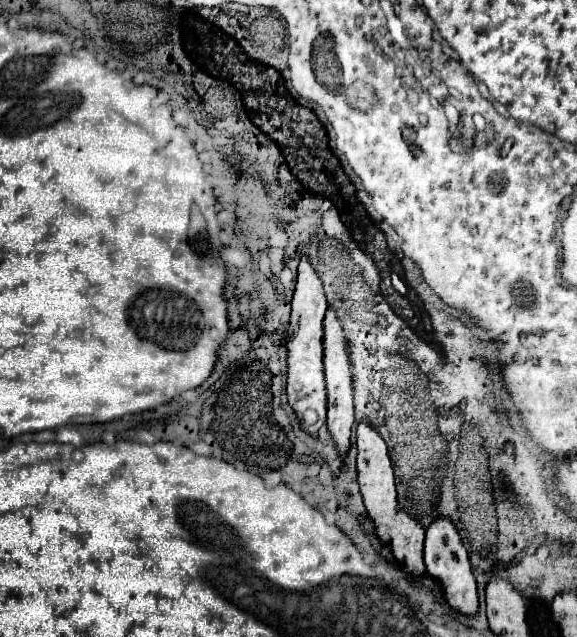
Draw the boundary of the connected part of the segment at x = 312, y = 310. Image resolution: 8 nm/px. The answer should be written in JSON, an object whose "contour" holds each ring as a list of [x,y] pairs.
{"contour":[[[302,259],[298,267],[298,283],[292,297],[292,313],[288,323],[288,383],[286,397],[298,419],[306,409],[314,409],[318,413],[318,423],[304,429],[312,437],[318,437],[318,429],[326,423],[326,383],[324,383],[324,363],[322,363],[322,337],[324,337],[324,315],[326,315],[326,297],[322,289],[322,281],[312,269],[312,265]]]}

